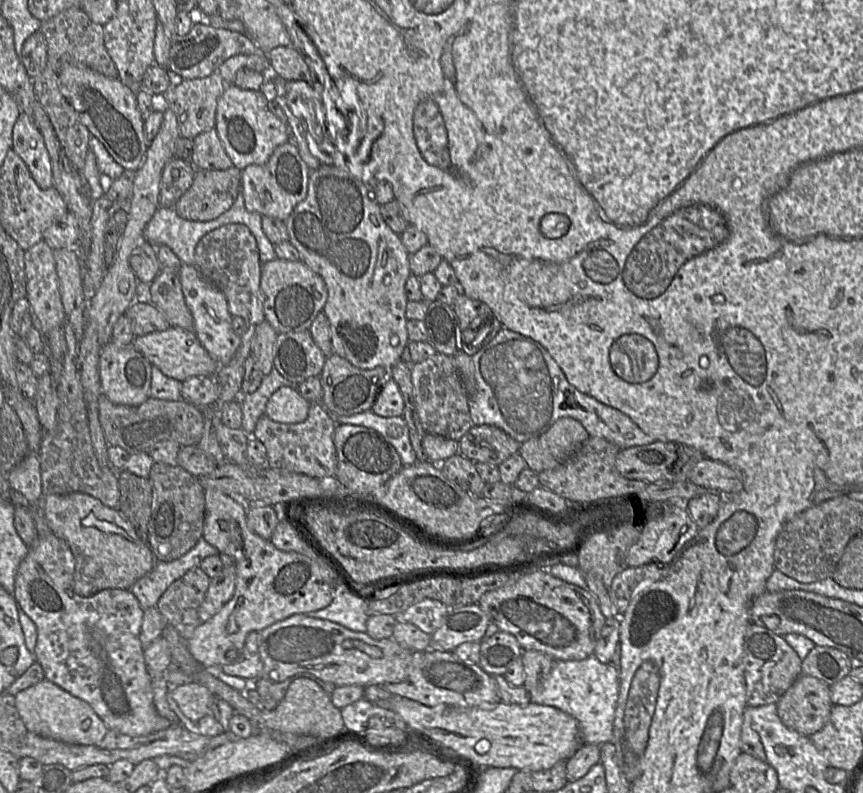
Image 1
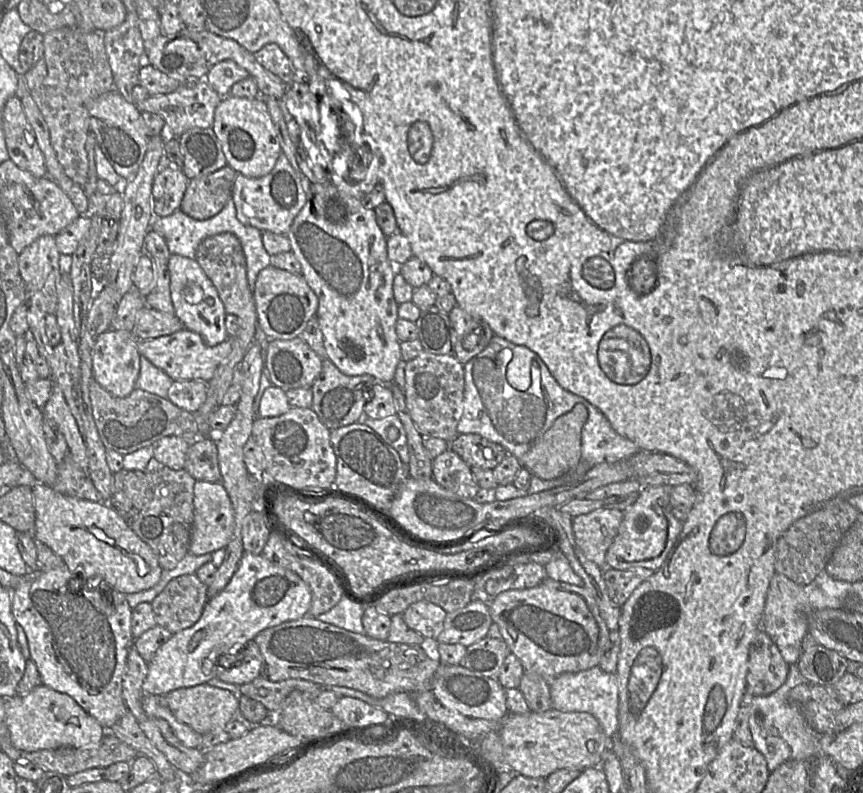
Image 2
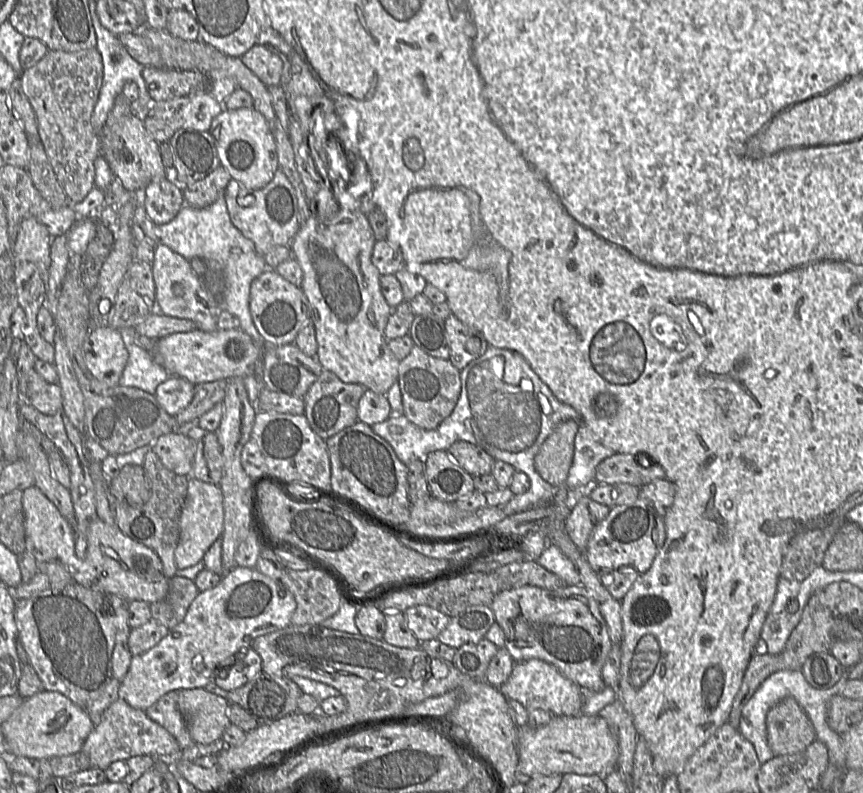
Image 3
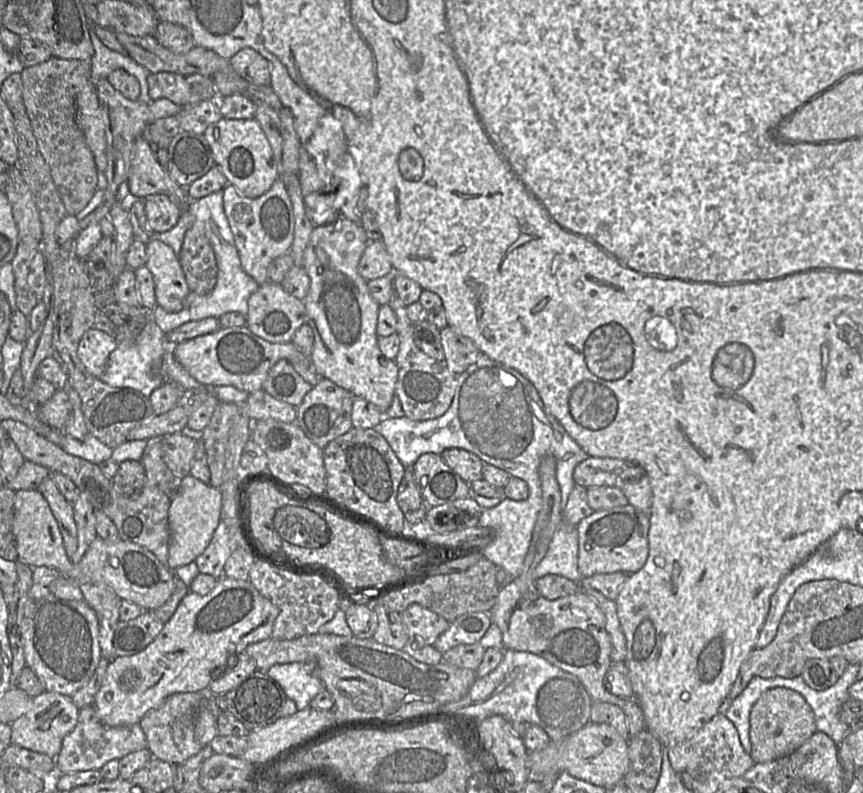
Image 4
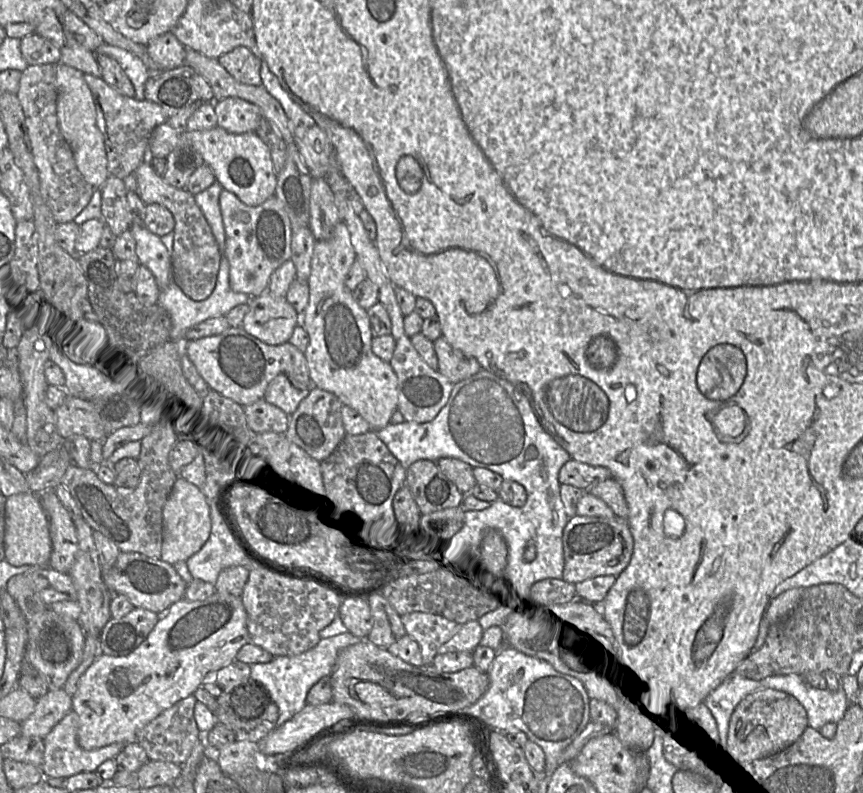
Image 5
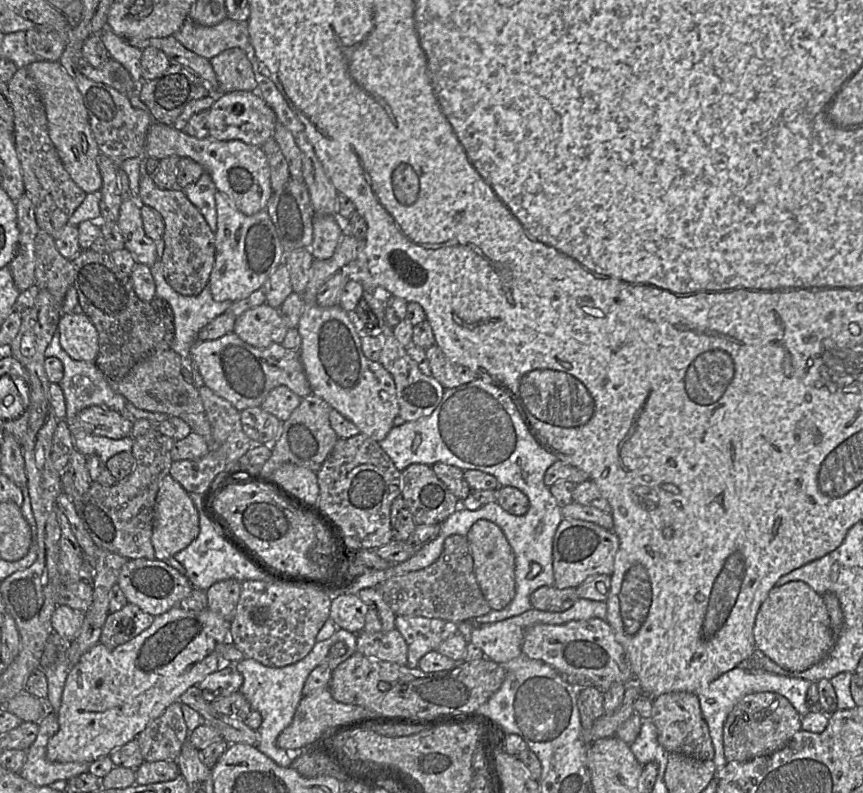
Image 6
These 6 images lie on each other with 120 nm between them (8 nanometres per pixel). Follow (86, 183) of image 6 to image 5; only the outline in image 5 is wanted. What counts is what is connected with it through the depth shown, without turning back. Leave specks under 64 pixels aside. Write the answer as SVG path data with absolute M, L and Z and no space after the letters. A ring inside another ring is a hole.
M63 63L56 64L57 118L59 129L72 149L76 166L87 183L99 189L109 176L103 135L96 124L96 110L84 73Z

